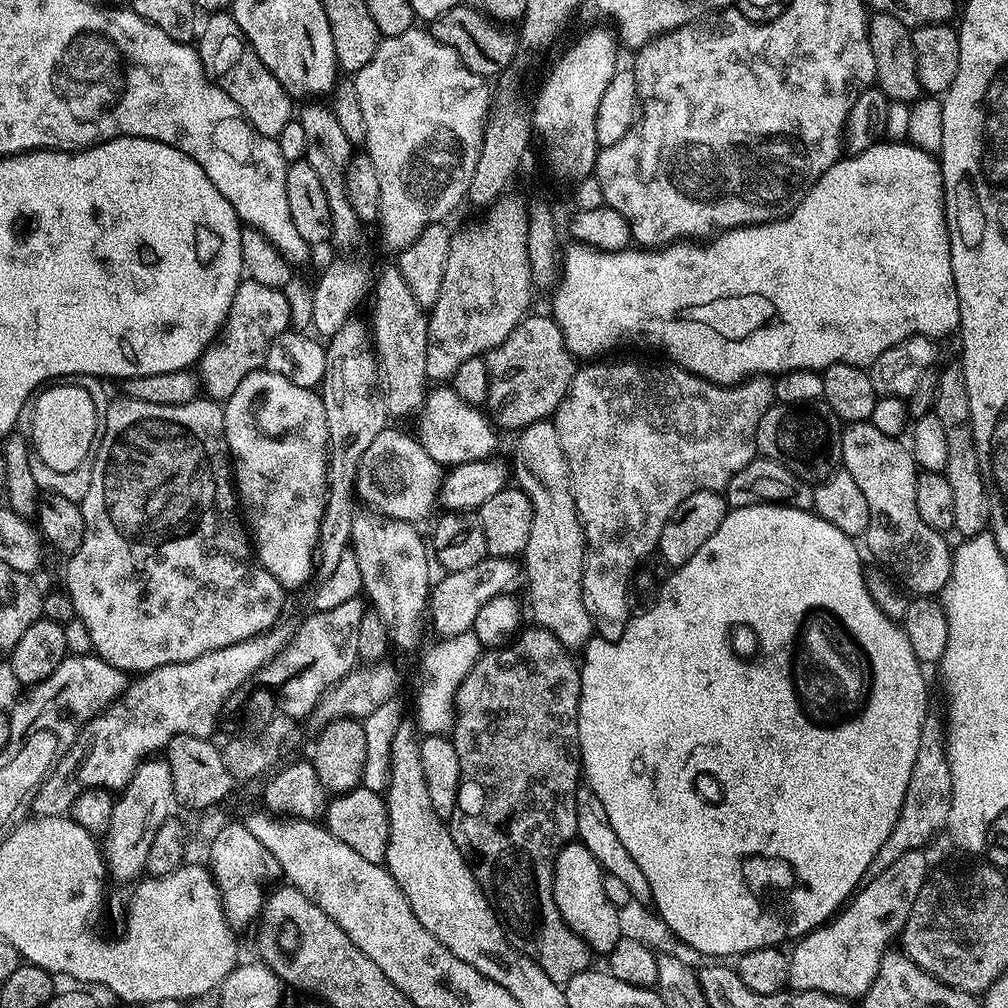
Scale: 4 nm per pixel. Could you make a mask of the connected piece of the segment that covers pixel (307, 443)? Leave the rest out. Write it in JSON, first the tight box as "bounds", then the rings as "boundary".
{"bounds":[223,370,329,590],"boundary":[[[258,370],[251,372],[242,380],[234,394],[223,405],[224,433],[227,436],[229,453],[233,459],[233,479],[237,490],[242,512],[254,539],[254,548],[258,562],[286,590],[304,585],[314,574],[314,559],[317,536],[320,533],[320,520],[324,516],[324,506],[327,500],[327,449],[329,431],[326,427],[326,412],[323,397],[315,390],[296,386],[288,378],[282,378],[276,372]]]}

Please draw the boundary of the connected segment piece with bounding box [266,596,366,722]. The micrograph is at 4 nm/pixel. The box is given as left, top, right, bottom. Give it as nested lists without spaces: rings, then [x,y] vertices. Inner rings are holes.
[[[355,596],[350,602],[342,602],[342,606],[334,606],[334,610],[313,611],[301,622],[300,629],[295,629],[284,651],[268,665],[266,675],[274,683],[289,679],[278,690],[278,708],[283,715],[303,721],[303,716],[315,713],[320,701],[357,667],[358,632],[366,615],[363,603],[360,596]]]

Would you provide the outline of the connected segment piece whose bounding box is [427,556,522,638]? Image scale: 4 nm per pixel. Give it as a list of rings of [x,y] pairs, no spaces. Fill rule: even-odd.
[[[488,556],[482,562],[477,562],[475,566],[469,566],[466,570],[441,575],[441,580],[439,577],[431,585],[427,610],[430,620],[436,623],[436,636],[445,638],[469,631],[474,618],[478,618],[478,610],[482,610],[482,606],[486,606],[490,598],[507,593],[508,587],[515,582],[519,572],[521,575],[522,568],[515,559]]]

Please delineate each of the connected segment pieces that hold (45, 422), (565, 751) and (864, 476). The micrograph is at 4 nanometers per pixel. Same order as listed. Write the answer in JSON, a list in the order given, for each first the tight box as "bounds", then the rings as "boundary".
[{"bounds":[30,382,102,472],"boundary":[[[52,382],[47,386],[41,387],[39,391],[35,393],[34,399],[30,404],[30,412],[32,408],[32,432],[30,431],[30,444],[34,449],[34,456],[39,463],[50,466],[53,470],[62,470],[63,472],[69,472],[70,470],[78,470],[85,467],[89,463],[90,457],[93,455],[94,449],[98,444],[98,429],[102,424],[101,413],[96,411],[94,406],[94,398],[88,393],[88,390],[82,387],[78,382]]]},{"bounds":[447,626,594,986],"boundary":[[[539,626],[525,627],[511,642],[503,646],[492,646],[481,651],[476,659],[476,664],[470,670],[470,674],[462,682],[460,693],[456,697],[454,709],[454,719],[450,739],[454,750],[458,750],[458,762],[460,763],[460,793],[456,799],[456,809],[453,810],[450,819],[447,821],[448,832],[454,838],[454,846],[464,855],[468,865],[472,868],[474,878],[478,882],[480,891],[488,899],[489,905],[494,909],[497,916],[501,917],[503,923],[509,929],[516,931],[518,947],[524,955],[529,956],[537,966],[555,984],[561,986],[568,984],[570,978],[578,974],[589,971],[593,967],[592,959],[594,953],[589,948],[588,943],[562,918],[558,906],[554,902],[554,866],[558,854],[568,844],[577,839],[576,827],[578,826],[578,814],[576,813],[576,789],[578,781],[582,776],[582,765],[580,763],[580,735],[578,734],[578,718],[580,717],[580,674],[581,665],[572,661],[573,653],[554,634],[550,634],[546,629]]]},{"bounds":[840,422,953,597],"boundary":[[[869,422],[850,424],[843,430],[840,436],[842,467],[858,482],[858,490],[866,497],[866,506],[870,506],[870,522],[862,537],[863,543],[868,543],[869,554],[912,594],[935,597],[943,593],[950,578],[953,549],[944,541],[947,540],[945,533],[926,526],[918,515],[918,469],[909,445],[905,441],[903,444],[903,439],[882,434]]]}]

